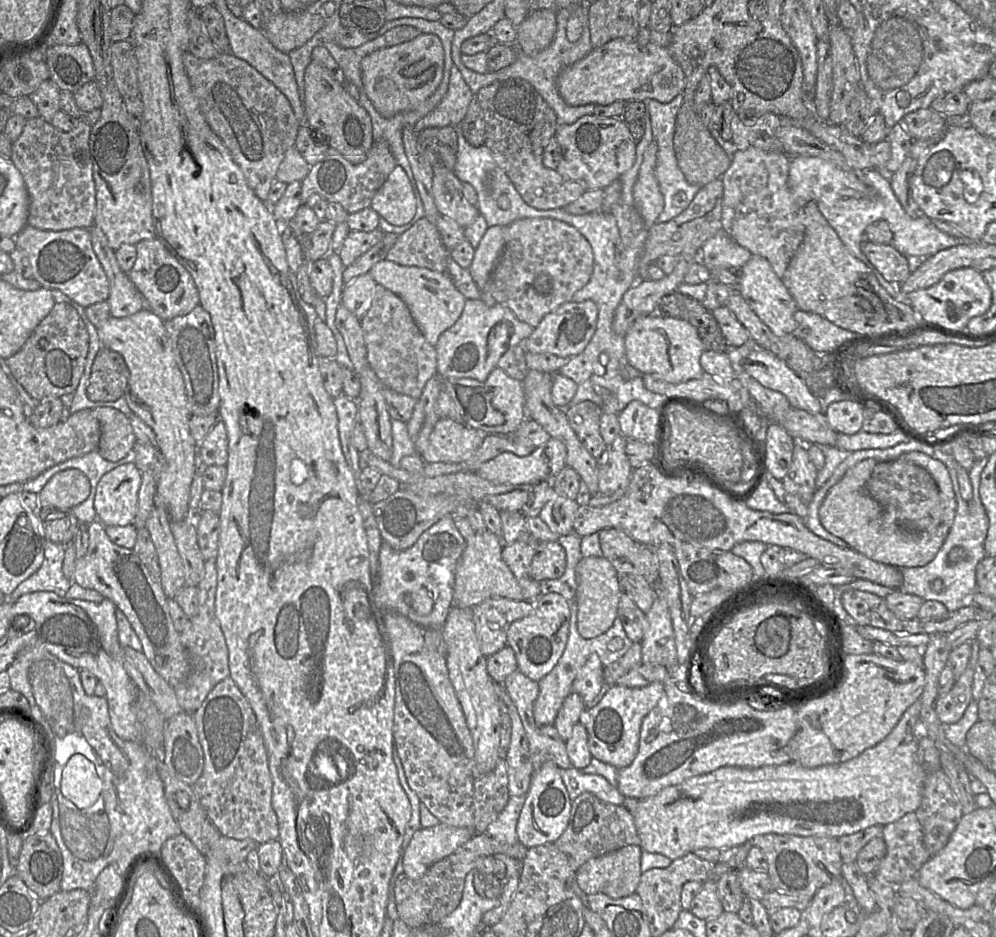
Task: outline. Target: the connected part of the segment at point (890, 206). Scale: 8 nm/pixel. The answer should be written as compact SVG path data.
M886 165L884 168L854 171L856 171L858 178L870 187L869 196L861 198L842 198L832 206L825 206L823 203L818 203L819 210L837 232L849 252L866 264L873 271L880 284L900 302L906 303L906 295L900 291L902 283L886 281L861 251L861 243L867 240L865 237L865 228L870 223L877 220L887 221L893 233L890 245L892 245L899 253L908 257L909 260L922 260L941 250L957 246L963 242L980 242L957 239L943 233L935 227L928 217L924 215L918 218L911 218L908 216L891 188L890 175L892 173L886 170Z

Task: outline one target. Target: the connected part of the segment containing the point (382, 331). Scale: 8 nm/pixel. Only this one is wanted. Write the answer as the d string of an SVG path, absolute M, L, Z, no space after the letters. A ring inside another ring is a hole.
M377 285L371 307L360 319L368 365L381 383L402 395L419 399L426 382L437 375L436 348L423 335L405 302Z

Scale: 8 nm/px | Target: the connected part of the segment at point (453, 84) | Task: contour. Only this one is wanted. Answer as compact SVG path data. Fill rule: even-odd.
M453 65L445 96L430 113L415 123L414 131L420 132L425 128L433 127L459 127L473 98L474 94L461 72Z

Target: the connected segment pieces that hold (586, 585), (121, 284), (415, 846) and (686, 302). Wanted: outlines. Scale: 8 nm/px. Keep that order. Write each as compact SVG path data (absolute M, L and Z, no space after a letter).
M582 557L576 568L577 628L585 639L604 634L614 623L622 589L618 575L605 557Z
M94 224L90 228L93 250L109 281L110 316L125 318L144 308L144 297L119 267L115 251L108 245L104 233Z
M440 824L417 830L402 854L403 873L410 879L421 878L437 861L451 855L474 835L470 828Z
M675 291L660 300L652 315L685 320L695 327L706 351L728 351L717 320L701 301Z

